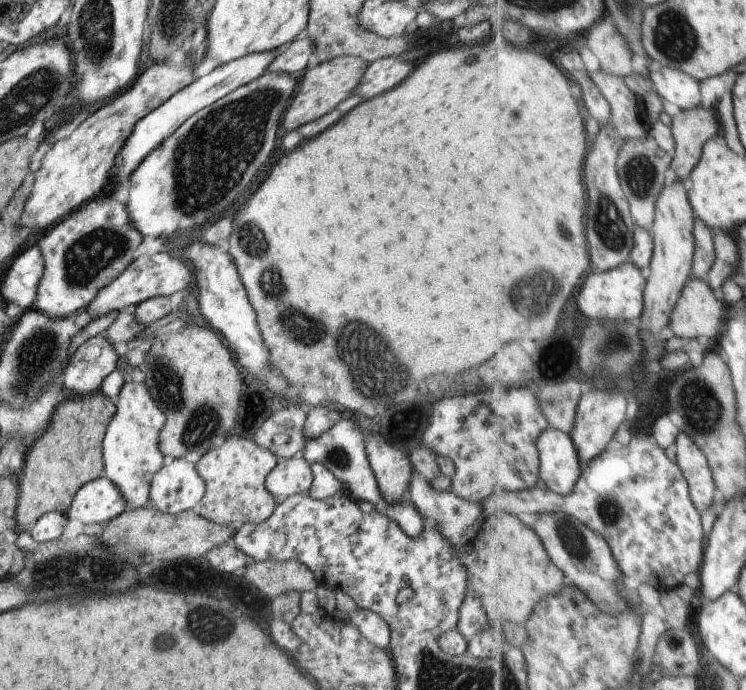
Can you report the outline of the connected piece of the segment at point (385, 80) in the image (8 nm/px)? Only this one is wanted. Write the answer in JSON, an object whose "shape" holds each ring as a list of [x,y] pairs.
{"shape":[[[397,56],[374,60],[368,65],[357,86],[353,88],[353,94],[363,100],[373,98],[399,84],[411,72],[411,68],[413,68],[411,62],[399,60]]]}

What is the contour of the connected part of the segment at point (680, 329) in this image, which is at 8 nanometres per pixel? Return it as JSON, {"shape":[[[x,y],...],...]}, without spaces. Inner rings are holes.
{"shape":[[[693,277],[673,312],[669,328],[684,342],[700,337],[717,340],[721,316],[727,310],[729,304],[717,299],[707,282]]]}

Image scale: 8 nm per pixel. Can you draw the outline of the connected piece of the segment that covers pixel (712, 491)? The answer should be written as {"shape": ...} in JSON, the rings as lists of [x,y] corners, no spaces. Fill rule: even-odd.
{"shape":[[[684,430],[677,436],[675,456],[681,470],[684,470],[685,478],[688,478],[697,510],[709,510],[719,494],[713,470],[705,453],[699,450],[699,446]]]}

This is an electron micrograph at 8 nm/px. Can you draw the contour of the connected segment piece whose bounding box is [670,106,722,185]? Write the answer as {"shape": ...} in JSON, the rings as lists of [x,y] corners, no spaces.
{"shape":[[[701,106],[695,109],[681,110],[672,118],[672,132],[676,141],[676,154],[671,159],[675,180],[689,184],[693,170],[700,165],[704,147],[721,130],[720,119],[711,110]]]}

